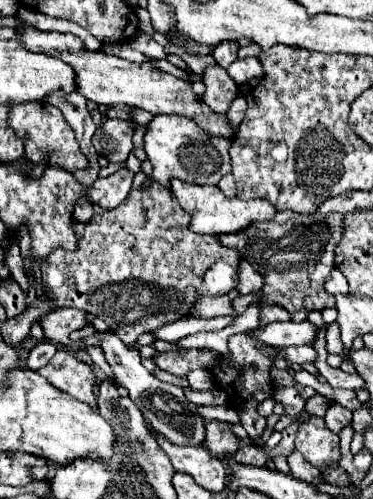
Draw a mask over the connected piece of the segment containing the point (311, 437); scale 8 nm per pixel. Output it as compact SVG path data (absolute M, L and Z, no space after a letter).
M309 417L305 419L295 437L295 449L317 469L339 463L341 449L339 449L339 435L327 429L323 417Z

